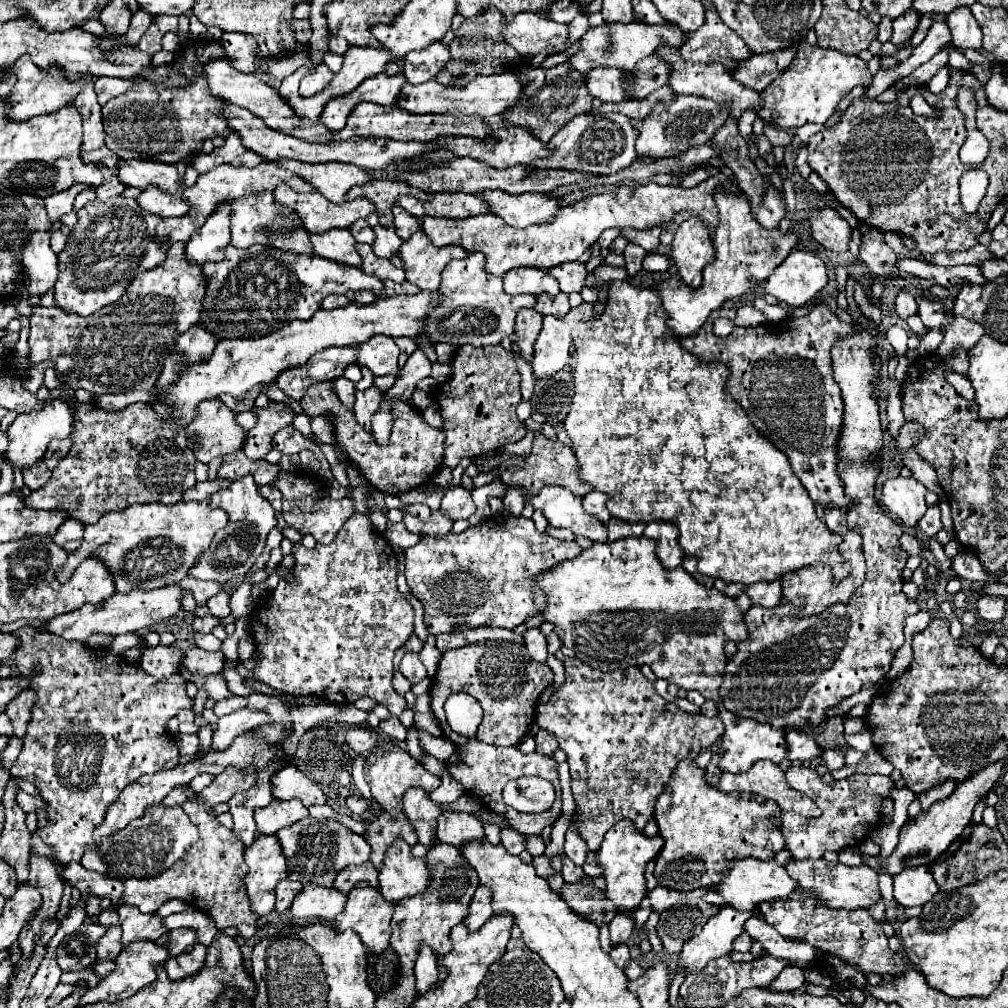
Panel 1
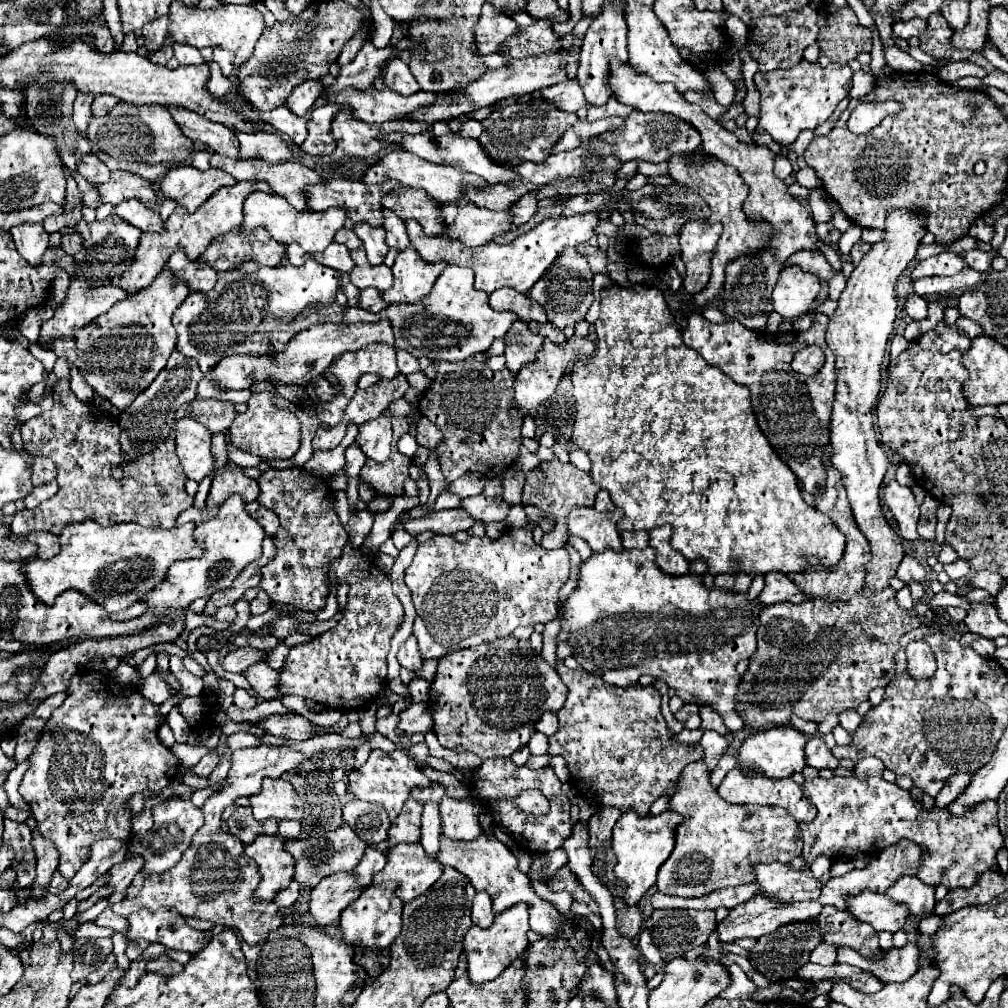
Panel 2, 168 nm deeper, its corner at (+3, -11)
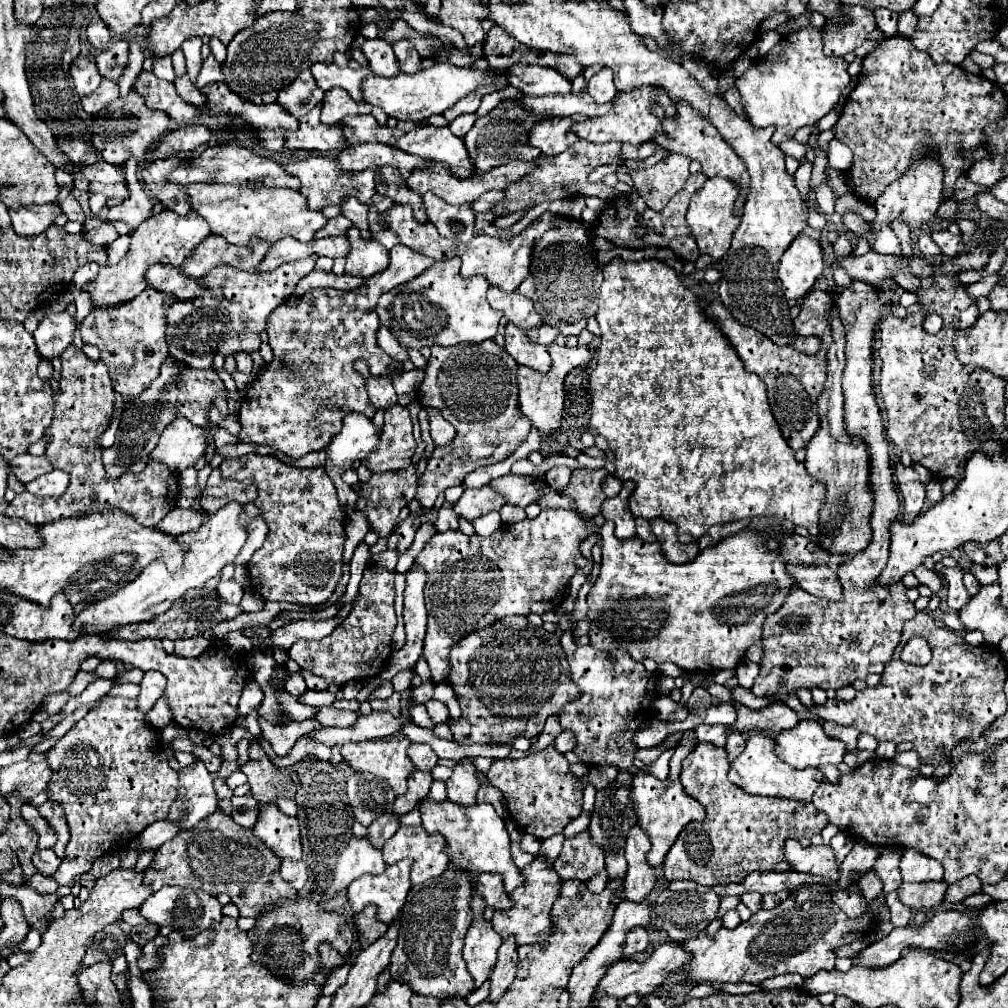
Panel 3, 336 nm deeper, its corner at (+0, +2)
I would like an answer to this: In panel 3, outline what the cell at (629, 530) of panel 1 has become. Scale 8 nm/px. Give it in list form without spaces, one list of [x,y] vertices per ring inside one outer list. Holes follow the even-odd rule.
[[[639,517],[639,519],[635,519],[635,525],[637,525],[637,537],[641,537],[643,541],[649,541],[649,543],[657,541],[657,537],[653,535],[647,519],[641,519],[641,517]]]

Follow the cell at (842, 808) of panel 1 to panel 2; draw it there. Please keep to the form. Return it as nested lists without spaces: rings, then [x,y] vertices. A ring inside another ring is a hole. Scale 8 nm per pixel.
[[[818,776],[806,780],[802,790],[818,808],[812,822],[800,824],[804,840],[802,870],[810,870],[818,856],[832,860],[854,858],[858,852],[872,854],[908,838],[924,848],[924,862],[918,870],[918,878],[922,882],[932,886],[942,884],[946,888],[968,888],[976,882],[976,874],[996,866],[996,852],[1004,846],[1004,838],[996,826],[996,800],[980,802],[976,810],[970,810],[960,818],[952,818],[946,810],[922,810],[922,804],[916,802],[908,790],[902,790],[884,778],[870,778],[868,782],[858,778]]]

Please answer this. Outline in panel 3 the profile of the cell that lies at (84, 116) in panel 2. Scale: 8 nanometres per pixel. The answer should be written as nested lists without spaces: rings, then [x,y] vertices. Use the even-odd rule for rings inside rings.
[[[79,55],[77,59],[73,59],[71,63],[71,77],[75,81],[75,89],[79,95],[89,95],[93,93],[99,83],[101,83],[101,73],[97,71],[95,61]]]

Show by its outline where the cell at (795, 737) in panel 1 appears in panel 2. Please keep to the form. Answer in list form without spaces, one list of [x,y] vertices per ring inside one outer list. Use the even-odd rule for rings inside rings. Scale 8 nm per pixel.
[[[810,738],[806,742],[806,764],[812,768],[838,768],[838,760],[832,756],[832,752],[826,748],[822,738]]]

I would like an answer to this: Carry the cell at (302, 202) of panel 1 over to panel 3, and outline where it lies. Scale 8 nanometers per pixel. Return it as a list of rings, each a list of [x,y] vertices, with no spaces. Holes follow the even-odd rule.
[[[195,183],[187,185],[185,193],[191,209],[209,223],[211,233],[221,235],[231,245],[249,245],[251,239],[277,243],[285,235],[291,235],[297,241],[311,241],[315,231],[327,221],[321,211],[307,209],[305,197],[293,189],[257,189],[255,193],[239,193],[239,189],[233,191],[231,185]]]

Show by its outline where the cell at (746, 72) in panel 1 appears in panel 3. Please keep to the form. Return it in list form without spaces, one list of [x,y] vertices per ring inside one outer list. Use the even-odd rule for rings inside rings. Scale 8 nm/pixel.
[[[637,87],[633,91],[627,93],[619,93],[613,99],[613,107],[609,109],[609,113],[595,117],[595,119],[587,119],[583,123],[573,123],[567,131],[575,133],[579,139],[591,141],[591,143],[603,143],[603,141],[621,141],[621,143],[631,143],[631,145],[639,145],[645,141],[651,141],[655,131],[661,131],[661,121],[651,113],[651,105],[655,105],[655,101],[659,101],[659,105],[663,105],[667,109],[667,115],[675,113],[675,103],[663,95],[659,95],[655,87]]]

